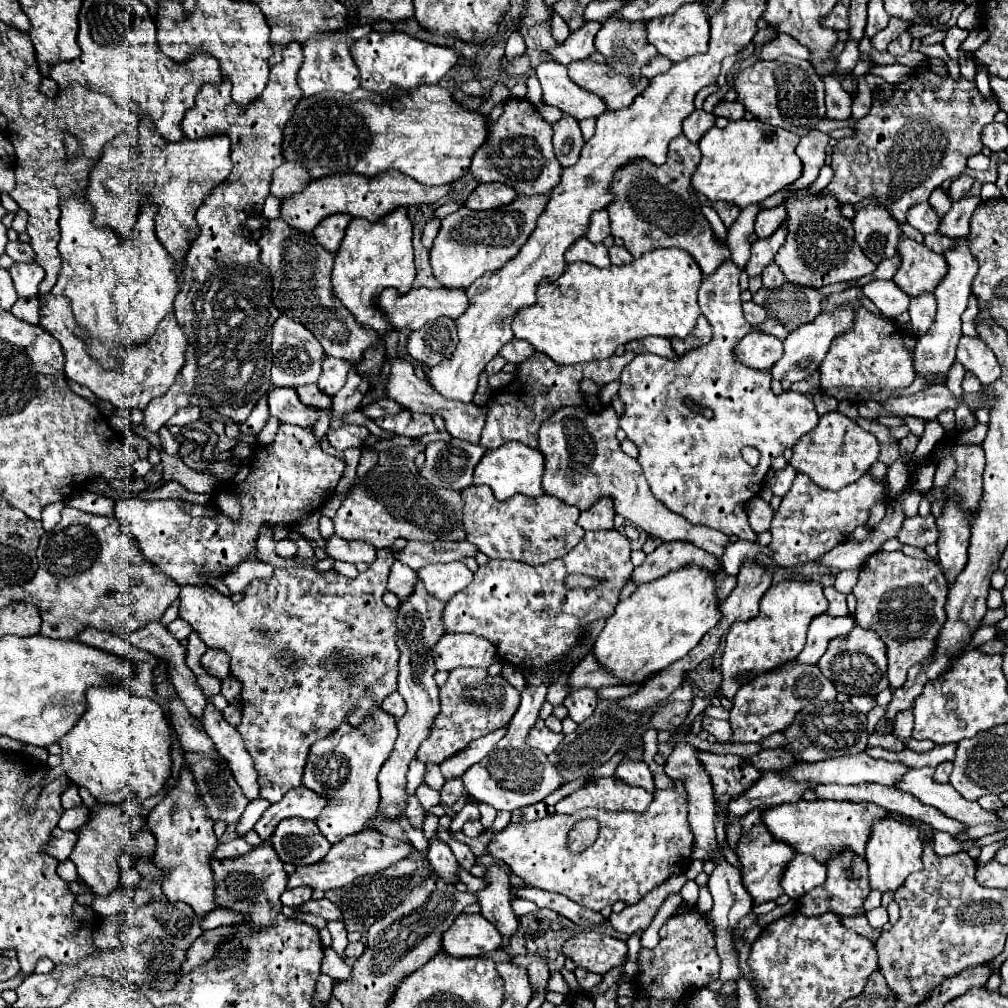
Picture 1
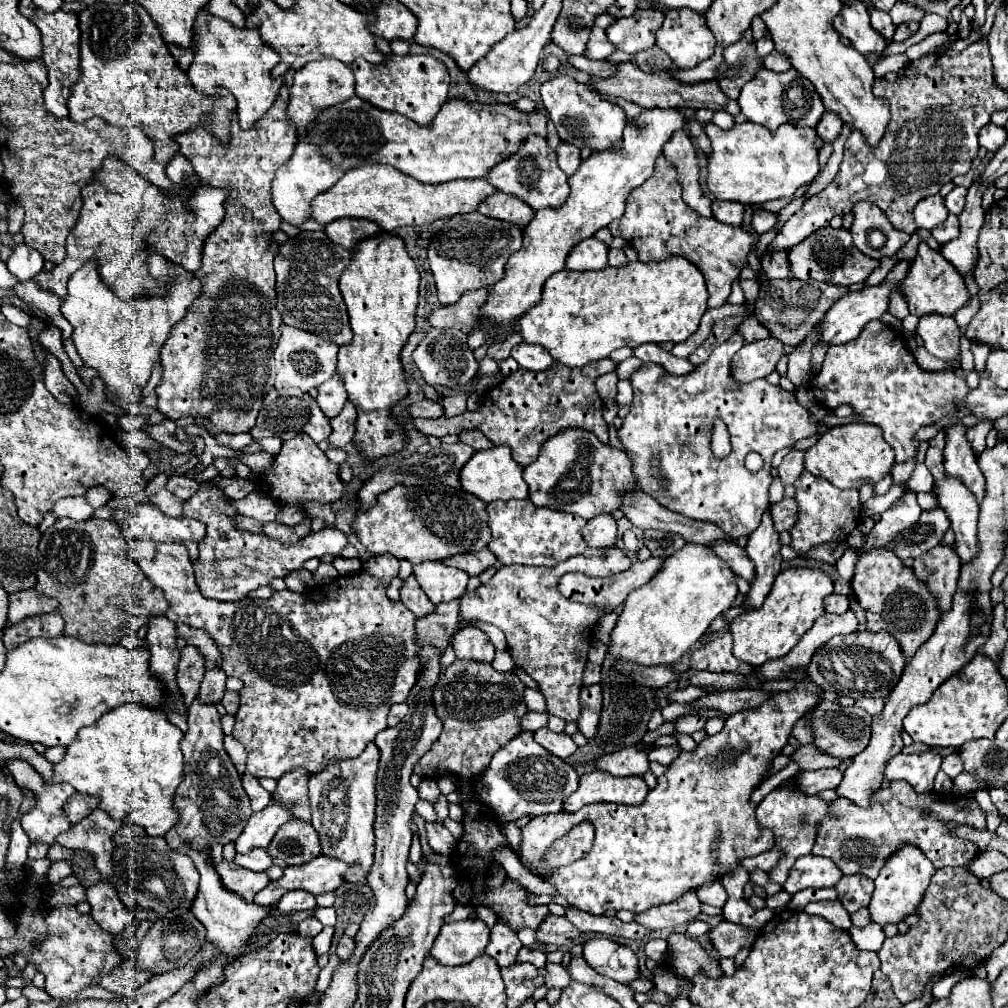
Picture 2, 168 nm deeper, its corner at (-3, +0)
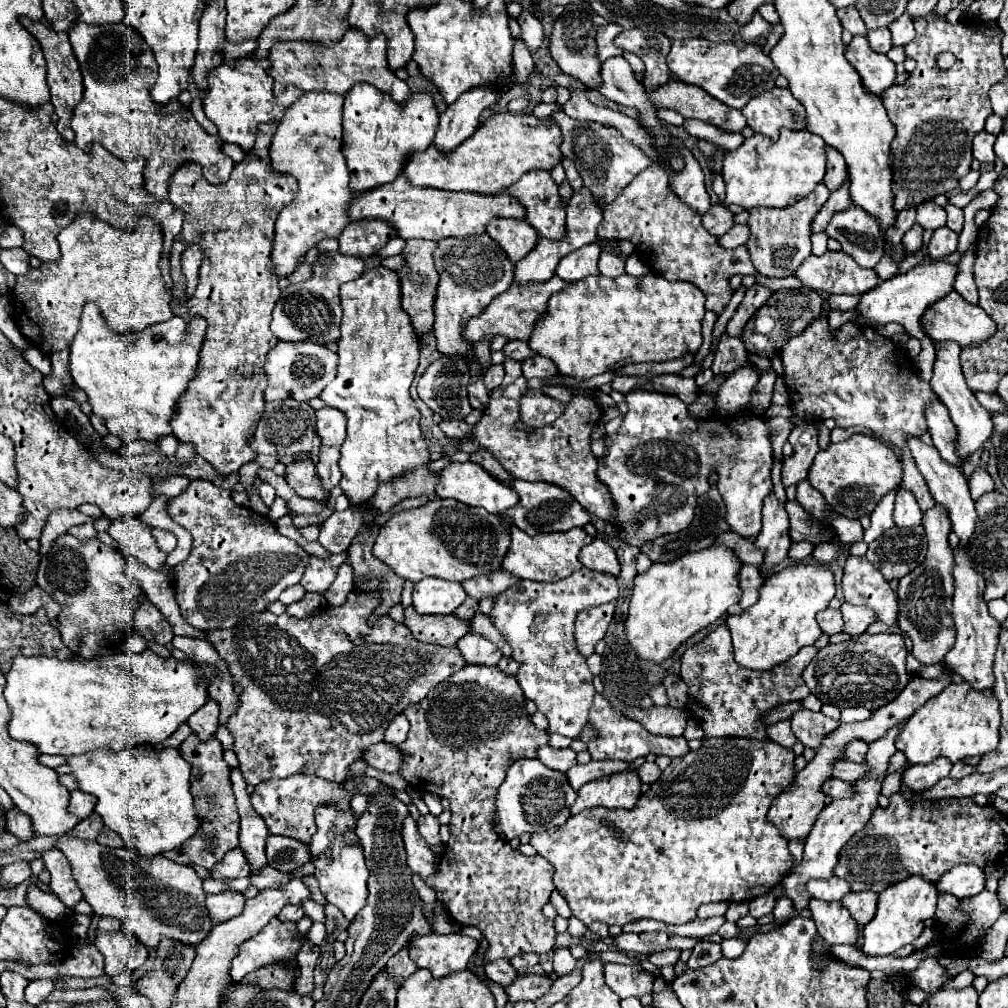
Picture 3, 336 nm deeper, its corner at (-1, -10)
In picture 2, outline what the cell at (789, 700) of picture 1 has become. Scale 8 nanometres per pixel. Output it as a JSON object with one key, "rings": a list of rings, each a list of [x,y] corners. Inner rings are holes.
{"rings":[[[804,678],[798,682],[794,690],[788,692],[772,692],[772,696],[748,710],[740,710],[726,718],[726,726],[722,732],[708,736],[704,742],[698,744],[698,748],[688,754],[682,752],[668,770],[658,778],[658,786],[650,790],[648,798],[640,806],[624,806],[624,804],[588,804],[578,812],[556,812],[556,814],[542,814],[532,818],[520,832],[520,858],[522,864],[530,870],[538,868],[544,872],[546,862],[544,854],[548,848],[570,832],[572,826],[576,826],[582,820],[590,820],[596,826],[596,838],[592,850],[586,854],[586,858],[580,858],[572,862],[570,866],[556,868],[552,876],[546,876],[544,880],[552,884],[560,896],[564,896],[570,904],[580,906],[580,910],[588,910],[590,914],[606,914],[608,910],[630,910],[634,914],[644,912],[652,906],[674,902],[680,898],[680,894],[694,890],[702,886],[704,882],[716,880],[722,872],[732,870],[742,858],[756,856],[772,848],[772,834],[768,834],[758,822],[754,814],[754,806],[750,806],[750,792],[760,786],[764,780],[764,774],[768,770],[770,760],[780,754],[780,750],[788,744],[792,726],[796,720],[800,720],[810,708],[814,708],[820,702],[820,696],[824,690],[812,682],[810,678]]]}

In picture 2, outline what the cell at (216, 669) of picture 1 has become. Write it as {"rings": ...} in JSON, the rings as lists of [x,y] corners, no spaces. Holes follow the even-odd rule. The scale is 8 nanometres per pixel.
{"rings":[[[214,666],[214,668],[206,670],[200,692],[198,692],[200,700],[216,704],[222,700],[224,692],[226,692],[226,674],[224,674],[222,666]]]}

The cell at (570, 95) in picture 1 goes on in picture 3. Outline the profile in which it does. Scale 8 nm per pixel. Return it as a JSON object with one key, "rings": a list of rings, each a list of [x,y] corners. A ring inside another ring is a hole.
{"rings":[[[556,112],[552,114],[552,118],[560,124],[562,128],[562,154],[564,158],[570,158],[584,182],[584,188],[590,190],[590,194],[594,196],[594,200],[600,204],[602,210],[606,210],[618,196],[620,192],[634,180],[634,176],[638,172],[642,172],[644,168],[648,168],[652,164],[652,160],[646,156],[646,152],[642,148],[638,148],[636,144],[628,142],[616,128],[608,128],[602,126],[598,122],[584,122],[584,120],[572,120],[568,118],[564,112]]]}

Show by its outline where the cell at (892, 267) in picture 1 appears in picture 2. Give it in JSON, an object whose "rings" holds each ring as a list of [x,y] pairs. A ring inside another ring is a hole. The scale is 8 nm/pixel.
{"rings":[[[912,234],[910,242],[908,242],[904,248],[900,248],[900,252],[898,252],[896,256],[898,256],[900,260],[912,260],[912,258],[916,258],[916,248],[918,248],[918,244],[920,244],[918,236],[916,236],[916,234]]]}

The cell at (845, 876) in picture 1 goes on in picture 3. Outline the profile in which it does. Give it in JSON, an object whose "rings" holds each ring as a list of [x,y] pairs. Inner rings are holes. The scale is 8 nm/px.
{"rings":[[[850,892],[842,898],[842,904],[850,910],[854,920],[858,920],[858,924],[866,926],[876,914],[878,894],[876,892]]]}

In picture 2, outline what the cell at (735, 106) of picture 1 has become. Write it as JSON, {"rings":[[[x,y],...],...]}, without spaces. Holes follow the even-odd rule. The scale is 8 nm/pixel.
{"rings":[[[620,62],[616,66],[616,74],[610,78],[598,78],[598,76],[590,76],[590,84],[594,90],[608,94],[608,96],[616,96],[616,98],[624,98],[628,102],[634,102],[642,108],[652,108],[652,106],[660,106],[660,108],[674,108],[674,106],[686,106],[686,108],[712,108],[712,110],[726,110],[728,114],[736,116],[740,114],[740,106],[736,100],[730,100],[720,88],[718,82],[702,82],[702,84],[680,84],[676,82],[672,76],[668,76],[668,72],[658,72],[658,74],[646,74],[642,72],[636,64],[632,62]]]}

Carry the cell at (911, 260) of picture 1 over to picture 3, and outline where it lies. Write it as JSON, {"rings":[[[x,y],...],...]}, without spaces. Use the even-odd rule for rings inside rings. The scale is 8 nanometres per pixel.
{"rings":[[[950,292],[950,296],[946,296],[946,300],[938,300],[938,304],[934,304],[934,308],[926,310],[926,316],[922,318],[922,328],[926,328],[928,336],[932,340],[952,340],[956,344],[960,344],[960,348],[966,346],[980,346],[982,342],[986,342],[988,338],[992,338],[996,334],[996,324],[994,320],[980,308],[980,306],[972,306],[968,304],[958,292]]]}

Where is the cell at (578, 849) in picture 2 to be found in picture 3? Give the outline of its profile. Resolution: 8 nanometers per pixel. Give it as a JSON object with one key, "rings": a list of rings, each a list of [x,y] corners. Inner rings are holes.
{"rings":[[[466,664],[462,670],[458,670],[454,676],[450,676],[448,680],[444,680],[442,684],[438,684],[436,688],[432,688],[428,692],[428,696],[418,702],[418,704],[412,704],[410,708],[406,708],[404,716],[408,718],[410,722],[410,732],[408,732],[408,738],[398,746],[398,750],[402,752],[402,768],[400,768],[400,776],[416,790],[420,792],[432,792],[432,794],[438,794],[442,798],[448,798],[450,800],[450,810],[452,810],[452,818],[450,818],[450,840],[448,844],[444,846],[444,854],[440,856],[440,866],[436,870],[434,876],[428,876],[428,880],[424,880],[434,892],[436,892],[436,900],[444,904],[448,916],[458,922],[460,926],[476,926],[484,938],[488,940],[488,950],[484,952],[484,964],[486,962],[494,962],[498,958],[512,958],[516,954],[524,954],[524,952],[536,952],[536,954],[546,954],[554,948],[554,922],[548,920],[544,914],[542,914],[542,906],[548,902],[552,890],[554,890],[554,884],[552,884],[552,876],[554,876],[554,868],[550,868],[550,864],[546,864],[546,860],[542,860],[542,856],[524,856],[522,852],[516,852],[512,850],[512,846],[504,840],[498,838],[498,834],[494,832],[494,814],[496,814],[496,792],[500,788],[500,784],[504,782],[504,776],[506,776],[506,770],[512,766],[512,762],[520,760],[520,758],[536,758],[536,750],[540,746],[546,746],[550,736],[546,730],[538,730],[532,722],[530,722],[530,716],[526,712],[526,700],[524,700],[524,694],[522,694],[522,688],[518,684],[518,680],[514,676],[508,676],[504,674],[502,670],[498,670],[498,666],[470,666]]]}

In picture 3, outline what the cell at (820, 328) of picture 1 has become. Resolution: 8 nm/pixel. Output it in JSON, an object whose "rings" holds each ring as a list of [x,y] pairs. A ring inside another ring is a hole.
{"rings":[[[942,260],[940,262],[922,262],[922,264],[914,266],[912,270],[908,270],[906,274],[898,274],[890,280],[884,280],[874,290],[862,294],[862,302],[856,308],[856,312],[860,312],[860,316],[864,316],[868,326],[898,322],[906,328],[906,332],[910,336],[916,336],[922,342],[922,352],[916,356],[916,366],[918,366],[916,374],[920,380],[926,380],[926,382],[932,378],[932,366],[934,366],[936,354],[934,354],[932,340],[920,330],[920,318],[934,302],[946,298],[954,290],[954,280],[956,280],[958,272],[960,272],[960,268],[950,262],[942,262]]]}

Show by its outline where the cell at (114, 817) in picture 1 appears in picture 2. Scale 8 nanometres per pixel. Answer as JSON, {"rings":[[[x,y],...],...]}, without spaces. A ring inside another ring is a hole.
{"rings":[[[100,880],[86,888],[86,900],[92,904],[92,918],[98,918],[100,926],[118,936],[132,920],[132,912],[124,908],[116,888],[108,880]]]}

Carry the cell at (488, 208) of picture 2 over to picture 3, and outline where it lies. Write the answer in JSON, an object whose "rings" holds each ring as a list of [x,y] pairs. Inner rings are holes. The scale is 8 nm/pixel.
{"rings":[[[494,220],[488,236],[502,246],[512,264],[522,260],[538,242],[538,234],[524,220]]]}

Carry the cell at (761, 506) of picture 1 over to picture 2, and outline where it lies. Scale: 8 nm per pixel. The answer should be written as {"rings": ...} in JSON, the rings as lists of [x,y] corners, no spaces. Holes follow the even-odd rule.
{"rings":[[[784,498],[778,504],[770,504],[770,516],[774,520],[774,528],[778,532],[790,530],[792,522],[796,522],[796,502],[794,498]]]}

